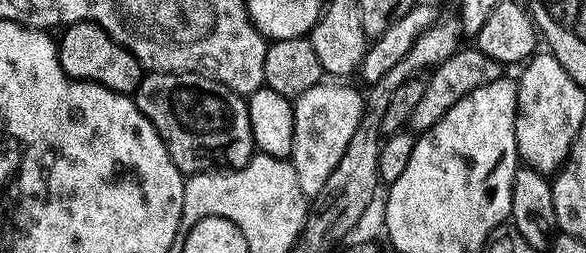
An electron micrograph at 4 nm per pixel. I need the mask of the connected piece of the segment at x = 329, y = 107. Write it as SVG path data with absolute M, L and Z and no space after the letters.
M324 81L313 85L313 89L307 89L294 100L295 133L289 159L295 164L297 181L301 181L301 189L308 197L317 196L321 189L325 189L329 173L337 169L337 161L341 161L345 149L349 149L349 141L353 141L353 135L363 120L364 92L347 83L350 82Z

